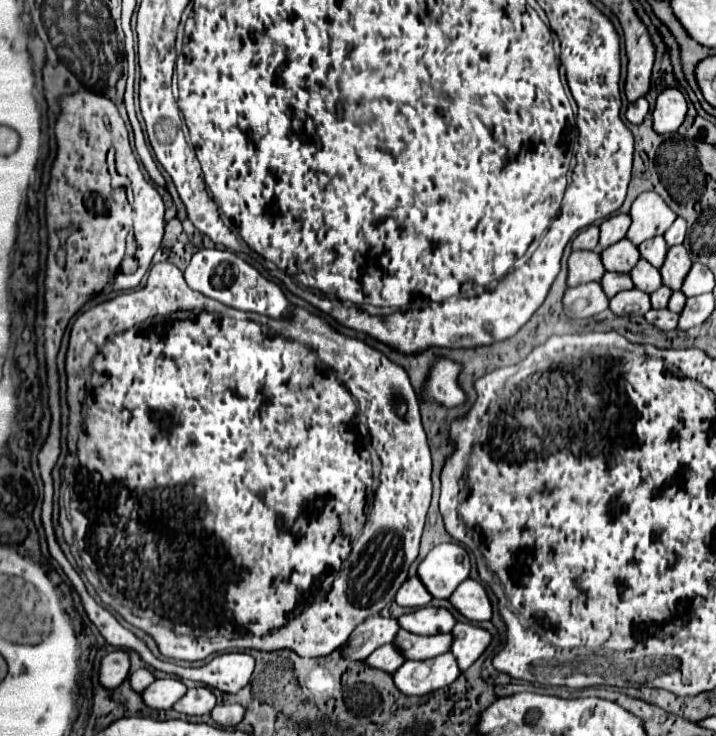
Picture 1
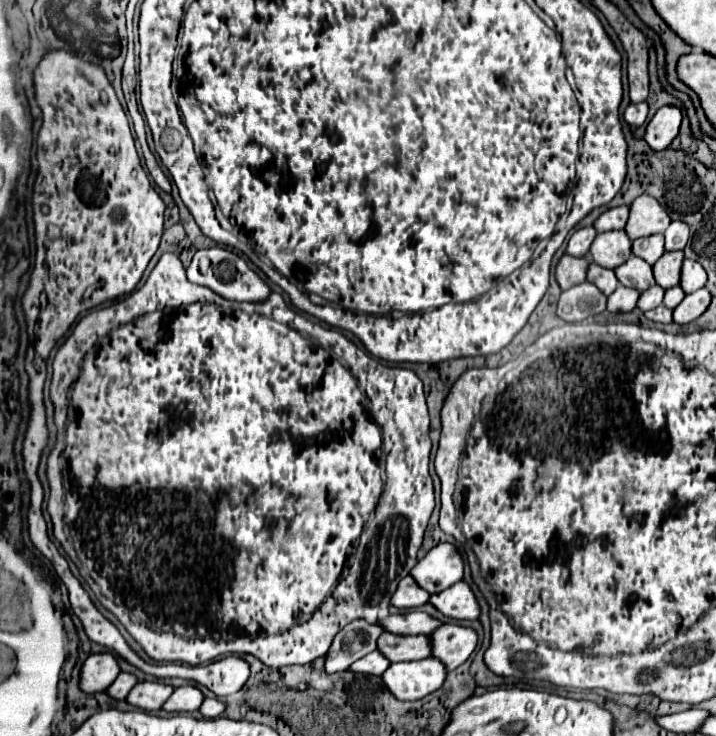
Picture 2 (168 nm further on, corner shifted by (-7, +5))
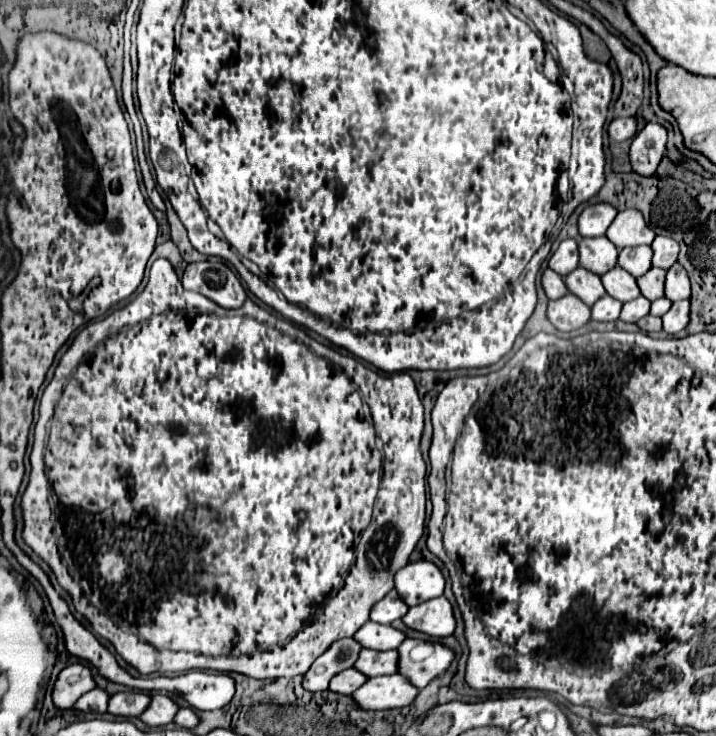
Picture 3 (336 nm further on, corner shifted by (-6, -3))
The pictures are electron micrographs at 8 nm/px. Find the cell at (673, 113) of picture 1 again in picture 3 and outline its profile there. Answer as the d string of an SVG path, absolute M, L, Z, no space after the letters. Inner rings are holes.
M647 123L635 137L629 149L629 161L631 169L635 173L641 173L643 177L649 177L657 171L659 161L665 155L665 143L667 143L667 131L657 123Z

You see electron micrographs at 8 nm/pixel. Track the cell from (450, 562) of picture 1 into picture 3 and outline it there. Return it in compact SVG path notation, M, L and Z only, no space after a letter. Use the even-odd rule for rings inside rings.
M429 561L409 563L395 573L395 591L409 607L443 595L443 589L445 579Z

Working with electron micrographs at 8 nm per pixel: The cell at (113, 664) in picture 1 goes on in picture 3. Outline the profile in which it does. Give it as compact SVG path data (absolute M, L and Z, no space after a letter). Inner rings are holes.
M69 665L65 667L53 685L53 705L57 709L71 709L73 703L87 691L95 689L95 681L91 677L91 671L83 665Z

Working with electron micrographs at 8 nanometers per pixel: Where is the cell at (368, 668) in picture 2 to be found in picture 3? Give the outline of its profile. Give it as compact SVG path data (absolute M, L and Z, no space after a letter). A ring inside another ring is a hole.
M345 669L339 671L331 683L329 683L329 691L333 693L343 693L343 695L351 695L355 689L359 689L359 685L363 685L367 681L367 677L363 673L359 673L357 669Z

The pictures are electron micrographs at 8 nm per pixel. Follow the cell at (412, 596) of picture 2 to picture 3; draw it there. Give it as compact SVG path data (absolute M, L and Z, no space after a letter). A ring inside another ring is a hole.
M391 591L391 593L387 593L387 597L383 597L381 601L377 601L371 607L369 621L381 623L381 625L391 625L393 621L401 619L407 613L407 609L409 607L399 599L399 595L395 591Z

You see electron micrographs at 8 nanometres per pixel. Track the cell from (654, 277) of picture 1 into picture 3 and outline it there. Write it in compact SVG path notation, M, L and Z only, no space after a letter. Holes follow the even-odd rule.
M615 267L615 269L607 271L605 275L601 275L601 283L603 283L607 295L615 297L621 303L637 299L641 295L639 287L635 283L635 277L631 277L631 273L627 273L621 267Z

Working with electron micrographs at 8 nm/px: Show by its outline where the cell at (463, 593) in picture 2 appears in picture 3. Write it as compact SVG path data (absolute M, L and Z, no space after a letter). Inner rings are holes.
M435 597L423 605L411 607L403 617L403 625L435 639L447 637L455 631L453 607L445 597Z

